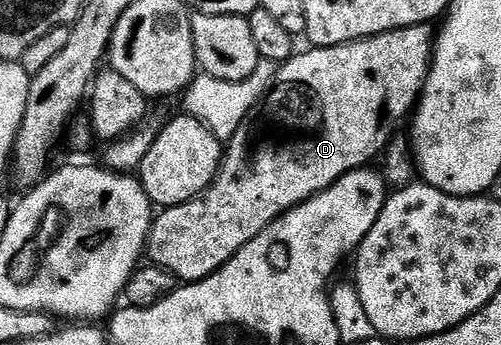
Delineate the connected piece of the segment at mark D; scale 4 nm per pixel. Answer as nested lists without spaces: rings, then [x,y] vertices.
[[[418,24],[408,28],[398,28],[382,32],[376,36],[368,36],[366,40],[354,40],[351,44],[338,44],[328,48],[308,47],[308,52],[300,51],[298,54],[286,60],[285,63],[276,71],[275,82],[271,85],[271,91],[263,97],[258,108],[252,115],[237,126],[237,134],[226,141],[223,159],[219,161],[219,172],[215,175],[215,180],[199,196],[194,196],[189,202],[178,204],[172,208],[162,209],[154,217],[151,225],[151,233],[147,235],[147,246],[145,256],[152,265],[163,268],[171,273],[176,281],[194,282],[204,280],[206,276],[213,275],[221,265],[229,262],[237,254],[237,250],[244,248],[265,226],[269,226],[279,216],[284,216],[291,208],[296,208],[309,198],[313,198],[318,192],[324,192],[333,182],[337,182],[345,174],[356,172],[359,168],[370,165],[371,159],[375,155],[386,153],[393,137],[396,135],[395,127],[399,123],[406,121],[412,115],[417,101],[423,90],[423,83],[427,81],[427,72],[431,69],[431,53],[435,47],[437,32],[431,24]]]

